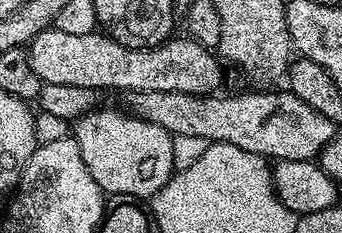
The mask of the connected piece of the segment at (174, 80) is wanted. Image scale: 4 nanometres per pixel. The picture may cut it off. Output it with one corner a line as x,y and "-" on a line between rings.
48,29
32,39
26,53
32,73
42,84
84,86
98,93
156,91
208,96
218,92
218,87
223,83
224,68
216,52
210,47
202,47
190,37
182,38
172,37
158,47
126,47
98,30
70,34

